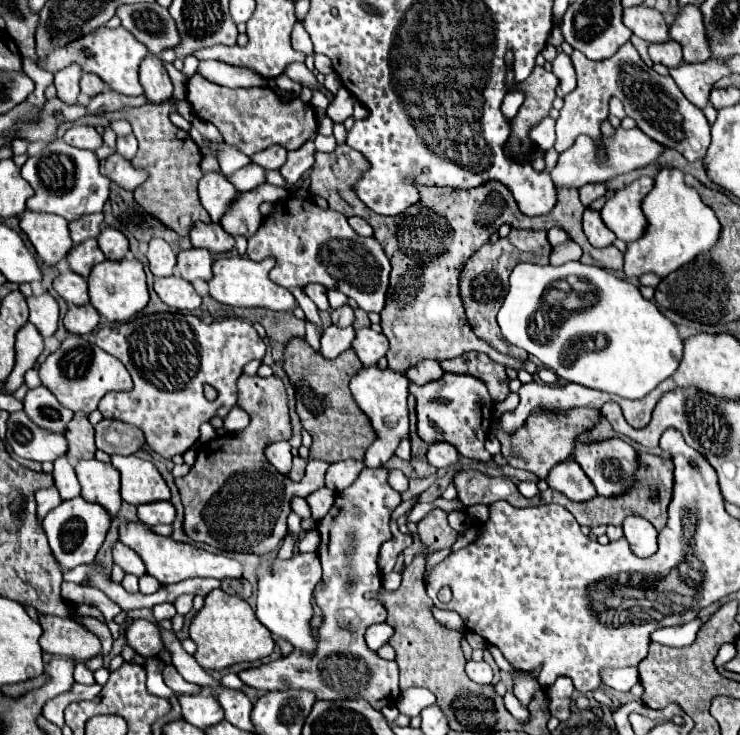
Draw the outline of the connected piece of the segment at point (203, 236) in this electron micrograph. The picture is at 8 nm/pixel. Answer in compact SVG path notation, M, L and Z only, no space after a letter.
M198 222L190 230L190 240L194 248L206 248L212 254L224 254L234 248L234 236L220 228L218 222Z

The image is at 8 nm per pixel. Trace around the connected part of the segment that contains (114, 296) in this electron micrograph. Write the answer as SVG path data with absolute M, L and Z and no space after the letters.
M136 258L134 260L120 260L120 262L104 260L102 264L94 266L88 276L88 294L90 294L90 304L108 322L112 322L112 324L130 322L138 312L142 312L148 306L148 300L150 300L142 262Z

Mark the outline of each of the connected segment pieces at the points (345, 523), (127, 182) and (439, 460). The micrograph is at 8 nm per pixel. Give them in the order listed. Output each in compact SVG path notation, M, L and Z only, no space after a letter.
M364 468L358 480L336 494L334 506L318 522L320 548L318 556L324 570L326 588L314 592L318 606L324 612L324 624L318 628L320 644L314 656L292 652L270 664L242 670L238 676L258 690L310 690L316 700L366 700L372 708L396 704L398 690L398 664L382 660L366 646L364 632L374 622L384 622L386 608L378 598L382 590L382 572L378 568L378 550L390 540L390 514L400 504L400 492L388 484L388 468Z
M112 154L100 162L100 172L124 190L134 190L146 180L146 172L136 170L126 158Z
M434 442L428 446L426 458L428 464L432 464L434 468L448 468L450 464L454 464L458 460L458 452L454 446L450 446L448 442Z

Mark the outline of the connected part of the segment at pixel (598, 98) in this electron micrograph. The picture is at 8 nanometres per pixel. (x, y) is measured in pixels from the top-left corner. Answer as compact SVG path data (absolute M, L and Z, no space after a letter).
M632 42L620 46L620 50L606 60L590 60L582 52L572 52L572 64L576 68L578 86L564 96L564 108L556 120L556 150L564 152L570 148L578 136L586 134L596 142L596 126L606 120L608 100L616 96L622 100L624 110L630 118L636 120L638 128L658 140L666 148L676 148L690 162L704 158L710 144L710 124L700 108L690 104L686 96L676 88L676 82L670 76L656 74L650 66L642 62Z

